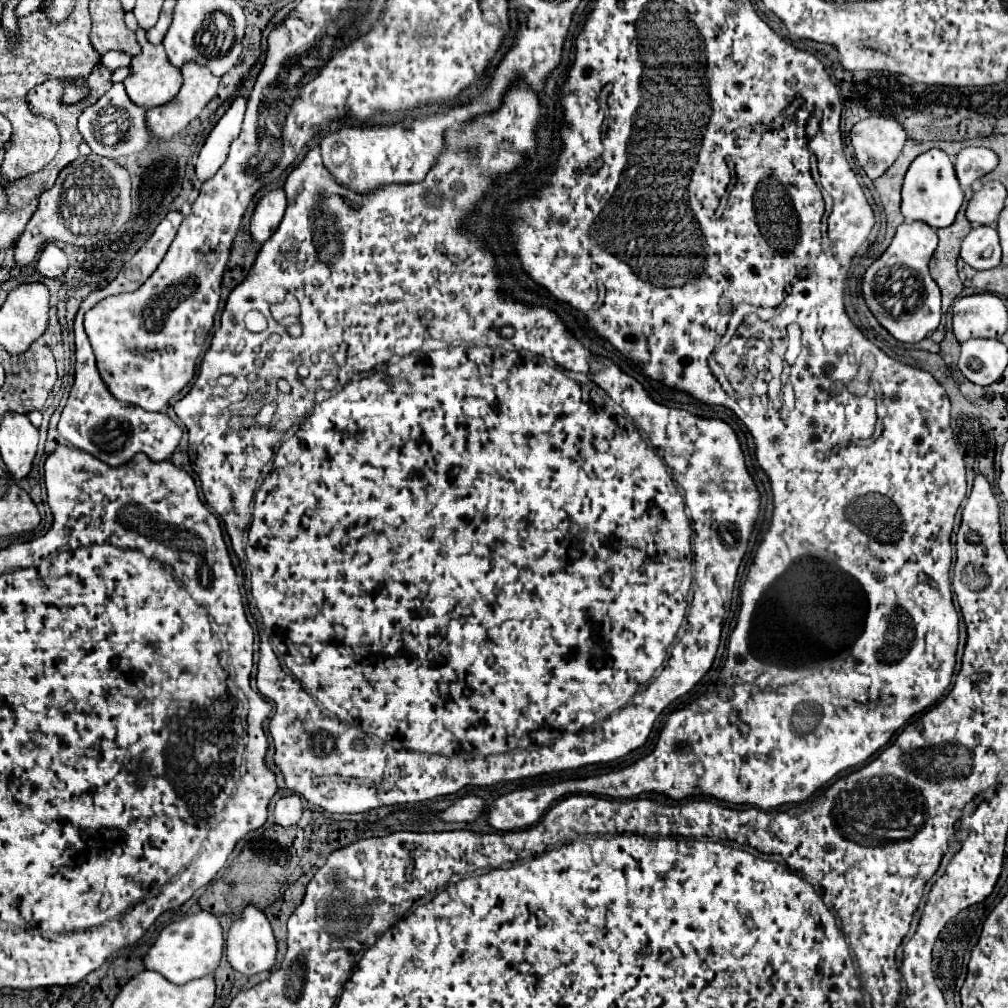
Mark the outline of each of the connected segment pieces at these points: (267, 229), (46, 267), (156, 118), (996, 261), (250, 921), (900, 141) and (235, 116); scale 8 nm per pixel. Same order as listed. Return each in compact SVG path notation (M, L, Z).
M283 189L269 191L255 207L255 213L251 217L251 237L257 243L265 243L275 229L279 227L283 213L287 207L287 199Z
M49 243L37 259L37 271L49 279L61 277L67 271L67 267L69 267L67 257L55 243Z
M189 63L189 67L185 67L183 73L183 87L181 91L175 95L175 99L171 99L169 103L161 105L161 107L153 107L147 109L145 115L145 123L147 129L151 133L151 137L161 139L161 141L169 141L171 137L175 137L177 133L181 133L189 121L193 121L195 117L199 117L199 113L203 111L203 107L215 97L217 93L217 85L219 85L219 77L215 77L213 73L209 73L207 67L197 67L197 63Z
M989 225L973 227L961 243L961 259L977 269L1001 265L1001 245L997 231Z
M255 905L245 907L245 911L239 915L239 919L231 925L231 929L227 933L225 955L231 963L231 967L243 975L255 975L255 973L273 969L275 957L277 957L277 941L275 941L271 923L261 909L257 909Z
M867 117L853 125L851 145L855 157L869 179L883 175L905 145L905 129L889 117Z
M237 95L231 107L225 111L225 115L217 121L217 125L209 133L199 153L199 159L195 163L195 175L199 181L211 179L217 173L217 169L225 163L233 139L237 139L237 135L241 133L243 119L245 119L245 107L247 107L247 99Z

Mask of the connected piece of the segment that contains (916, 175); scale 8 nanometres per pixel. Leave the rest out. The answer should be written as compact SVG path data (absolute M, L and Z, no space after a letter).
M929 149L913 159L905 173L903 191L901 191L901 213L907 221L925 221L927 225L939 229L949 227L961 209L963 191L955 175L951 157L943 149Z

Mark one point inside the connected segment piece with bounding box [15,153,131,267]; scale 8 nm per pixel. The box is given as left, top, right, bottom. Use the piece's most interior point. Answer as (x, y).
(90, 199)

